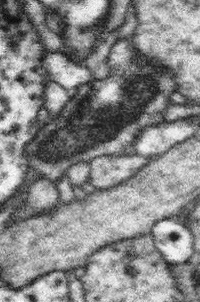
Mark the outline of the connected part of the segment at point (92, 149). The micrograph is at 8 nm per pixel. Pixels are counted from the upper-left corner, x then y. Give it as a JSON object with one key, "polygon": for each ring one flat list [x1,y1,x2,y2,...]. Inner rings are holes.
{"polygon":[[120,38,110,46,110,53,106,58,108,64,108,76,106,78,94,78,94,82,80,84,71,91,70,98,57,112,52,120,48,120,44,126,35,129,33,137,23,144,23,156,31,175,48,182,62,180,70,166,78,162,88,162,98,157,117,157,124,154,126,146,133,145,145,129,158,127,166,123,166,112,172,106,172,94,178,90,176,86,176,74,170,68,160,66,154,60,148,60,146,56,140,56,138,50,132,44,132,38]]}

